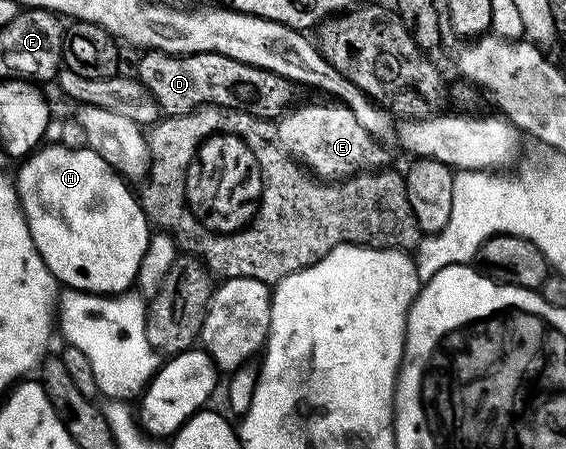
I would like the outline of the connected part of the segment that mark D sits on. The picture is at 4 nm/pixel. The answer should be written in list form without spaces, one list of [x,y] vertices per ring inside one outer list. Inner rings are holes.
[[[146,50],[142,55],[145,56],[137,63],[136,78],[149,90],[166,116],[211,106],[249,111],[261,119],[273,121],[290,110],[294,102],[295,87],[289,80],[214,51],[198,55],[169,55],[165,51]]]

